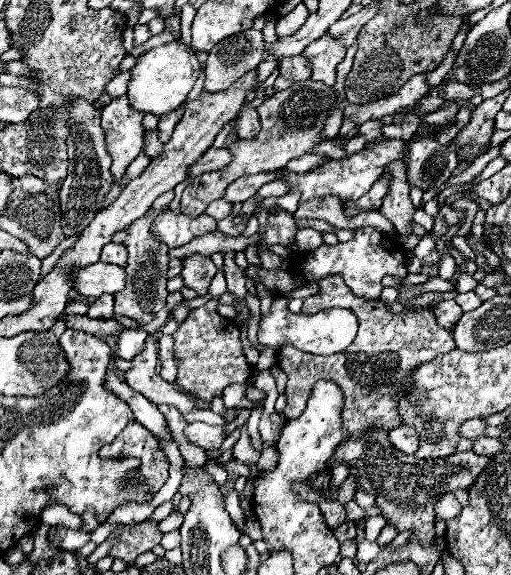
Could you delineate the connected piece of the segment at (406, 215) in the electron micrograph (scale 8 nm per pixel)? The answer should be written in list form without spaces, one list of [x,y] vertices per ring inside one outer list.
[[[399,160],[397,164],[389,164],[385,172],[393,176],[393,186],[389,186],[389,196],[383,200],[381,214],[395,226],[397,234],[409,236],[413,234],[415,206],[411,204],[409,186],[405,184],[405,162]]]

